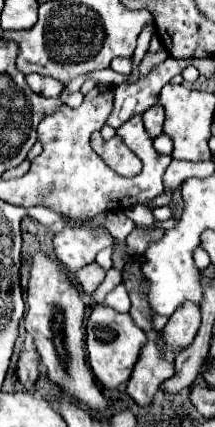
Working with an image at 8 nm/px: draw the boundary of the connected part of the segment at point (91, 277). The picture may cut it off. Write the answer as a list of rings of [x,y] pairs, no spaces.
[[[95,262],[81,268],[77,274],[75,274],[75,280],[77,280],[77,288],[81,288],[81,292],[85,294],[93,294],[93,290],[103,282],[105,278],[105,270],[101,270]]]

